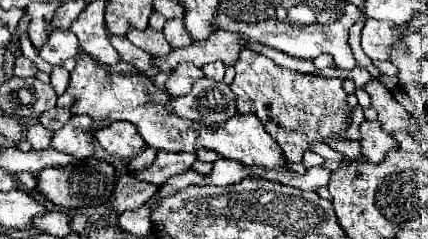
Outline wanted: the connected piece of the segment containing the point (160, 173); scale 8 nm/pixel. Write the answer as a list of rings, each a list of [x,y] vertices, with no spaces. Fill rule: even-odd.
[[[159,150],[151,168],[135,172],[135,176],[137,176],[137,180],[145,180],[155,186],[163,186],[171,176],[187,172],[195,160],[197,160],[195,154],[187,154],[187,152],[173,154],[173,152]]]

